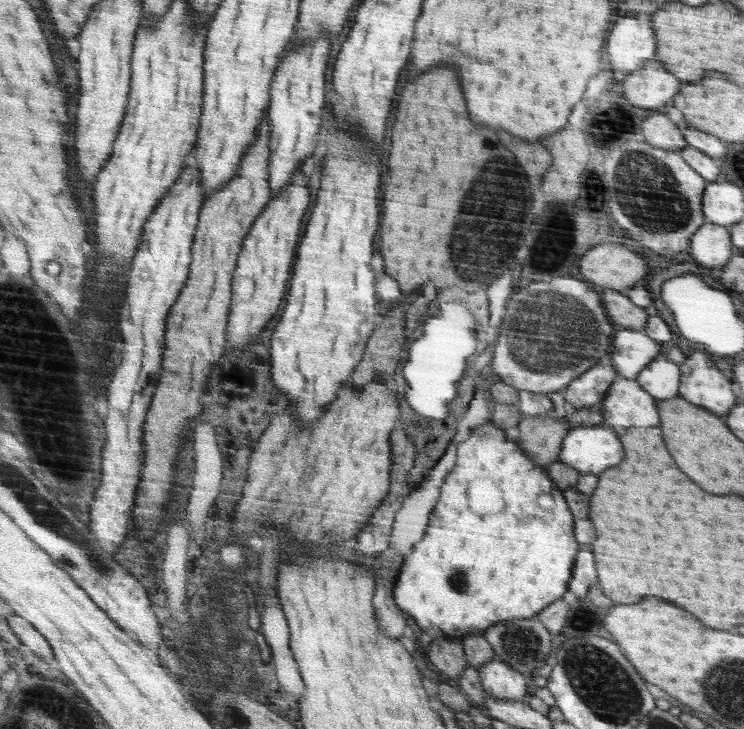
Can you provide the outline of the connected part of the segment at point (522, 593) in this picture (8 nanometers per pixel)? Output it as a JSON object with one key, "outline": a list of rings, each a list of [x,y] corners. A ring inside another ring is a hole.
{"outline":[[[492,423],[480,425],[478,428],[471,429],[471,435],[465,441],[458,443],[458,458],[456,458],[453,469],[448,472],[442,488],[440,488],[440,496],[438,497],[438,506],[434,506],[428,528],[426,528],[424,538],[413,546],[413,551],[403,559],[403,564],[396,576],[393,585],[393,600],[400,610],[406,614],[410,614],[416,621],[416,624],[422,631],[426,632],[430,638],[448,638],[457,640],[471,634],[484,634],[487,628],[494,626],[497,622],[503,620],[512,620],[513,618],[532,618],[537,616],[541,610],[547,608],[554,601],[563,598],[568,584],[568,576],[572,578],[574,572],[576,558],[578,558],[578,544],[574,540],[574,520],[571,510],[568,508],[567,502],[563,497],[563,491],[560,491],[554,482],[551,481],[546,473],[546,466],[537,464],[527,457],[527,454],[514,442],[507,440],[506,433],[502,429],[494,426]],[[540,494],[550,494],[552,502],[538,502]]]}

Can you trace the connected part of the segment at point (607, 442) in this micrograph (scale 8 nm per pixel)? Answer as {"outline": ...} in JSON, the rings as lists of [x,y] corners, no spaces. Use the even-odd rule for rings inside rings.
{"outline":[[[602,424],[568,431],[559,452],[559,461],[583,474],[600,474],[602,470],[616,466],[624,458],[619,433]]]}

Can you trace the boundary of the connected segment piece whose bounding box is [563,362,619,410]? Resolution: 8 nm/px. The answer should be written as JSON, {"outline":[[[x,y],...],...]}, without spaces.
{"outline":[[[608,362],[594,369],[587,370],[582,376],[575,378],[563,392],[565,401],[576,410],[598,404],[603,400],[612,381],[619,378],[615,366]]]}

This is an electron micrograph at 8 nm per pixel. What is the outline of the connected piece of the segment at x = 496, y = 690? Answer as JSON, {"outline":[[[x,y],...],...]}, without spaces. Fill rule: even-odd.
{"outline":[[[498,657],[479,668],[483,689],[496,698],[518,698],[526,694],[524,675]]]}

